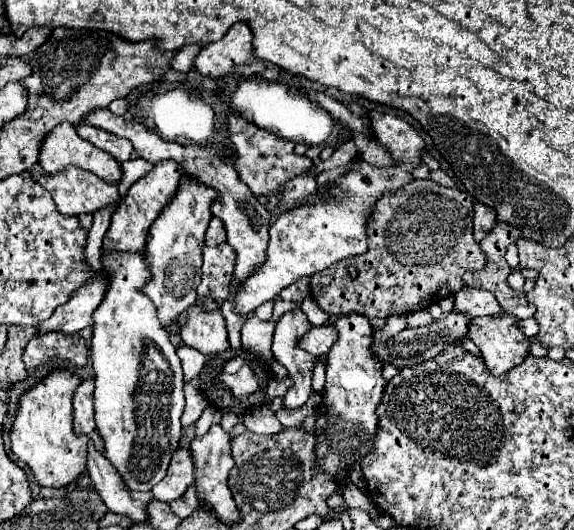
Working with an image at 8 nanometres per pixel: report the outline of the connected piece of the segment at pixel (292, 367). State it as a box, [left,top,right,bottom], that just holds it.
[272,309,314,409]

